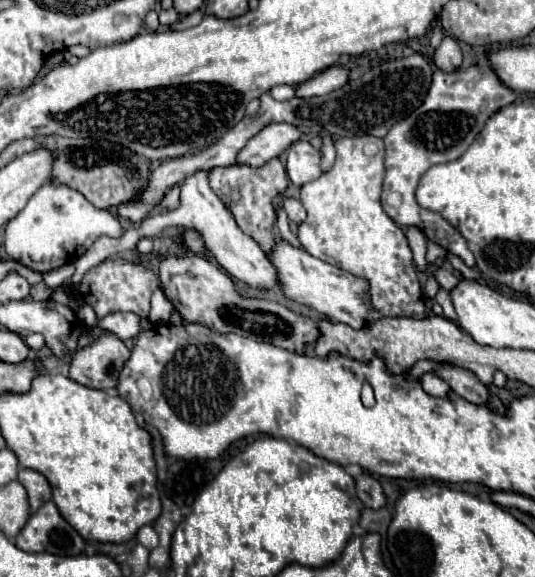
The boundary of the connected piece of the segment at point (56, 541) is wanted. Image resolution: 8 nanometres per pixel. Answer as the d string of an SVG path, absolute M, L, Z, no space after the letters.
M44 502L44 506L40 506L40 510L28 518L26 526L16 536L16 546L24 552L78 556L84 552L86 542L68 522L64 522L64 518L60 518L54 502Z

